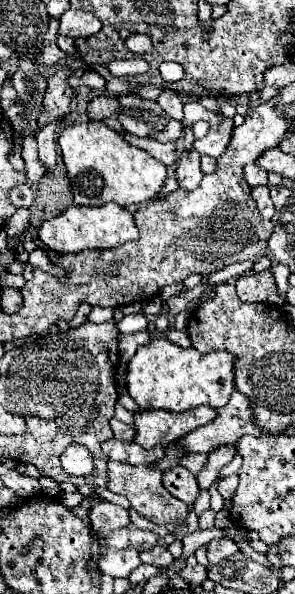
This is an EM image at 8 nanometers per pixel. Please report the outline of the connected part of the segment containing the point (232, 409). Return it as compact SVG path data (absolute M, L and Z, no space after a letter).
M234 391L230 401L218 411L216 421L194 429L178 443L182 445L184 453L210 453L220 445L234 445L246 433L262 435L252 425L252 409L248 409L248 399Z

